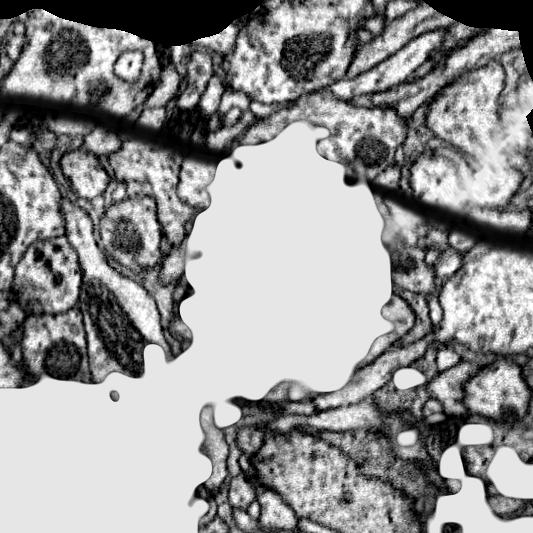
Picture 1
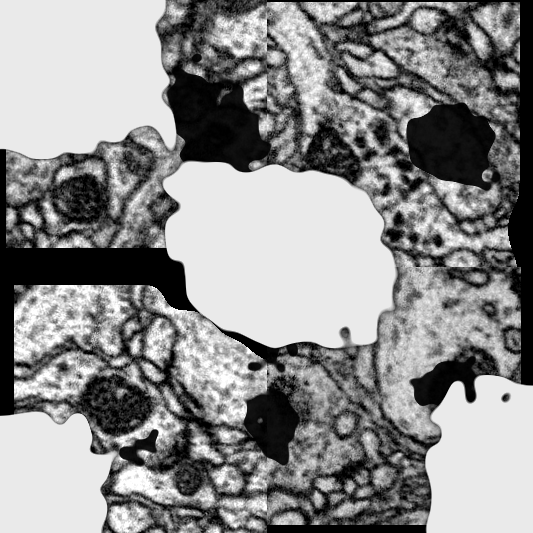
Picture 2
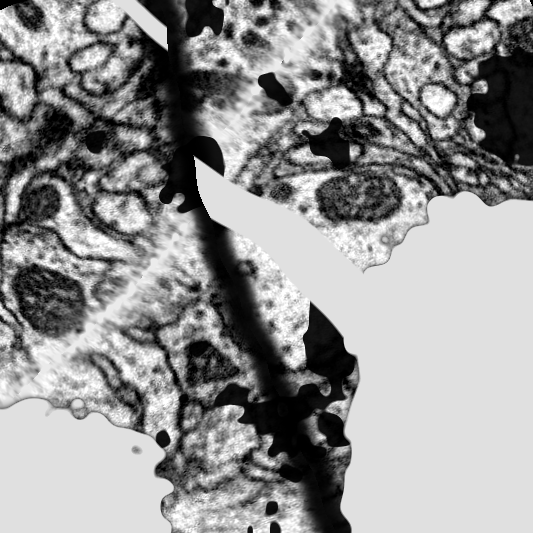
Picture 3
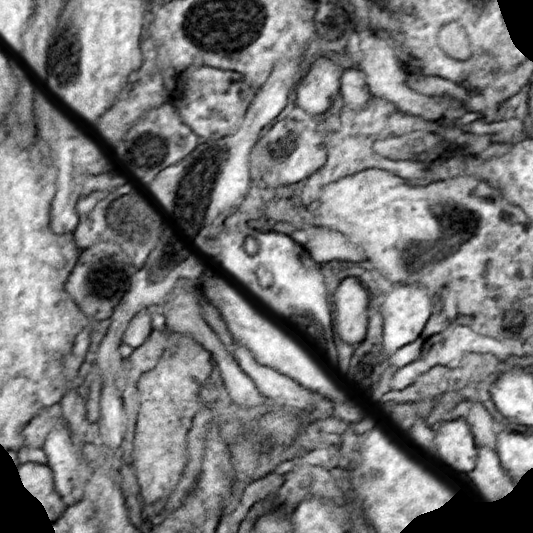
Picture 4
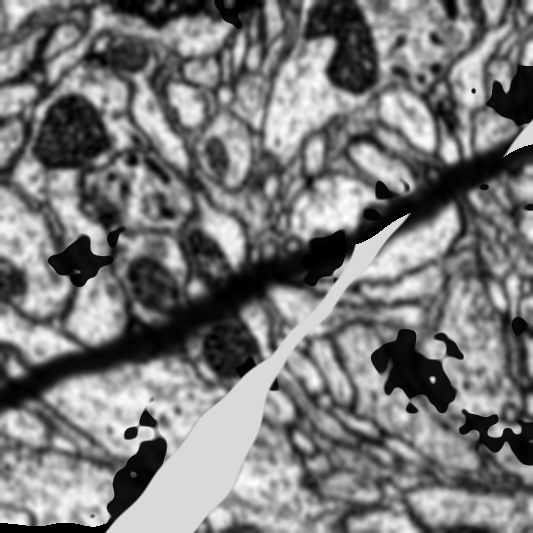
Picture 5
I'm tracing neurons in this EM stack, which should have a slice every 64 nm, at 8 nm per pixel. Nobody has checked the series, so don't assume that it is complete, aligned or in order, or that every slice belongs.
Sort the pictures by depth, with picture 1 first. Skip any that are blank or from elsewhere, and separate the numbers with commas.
1, 4, 5, 3, 2

